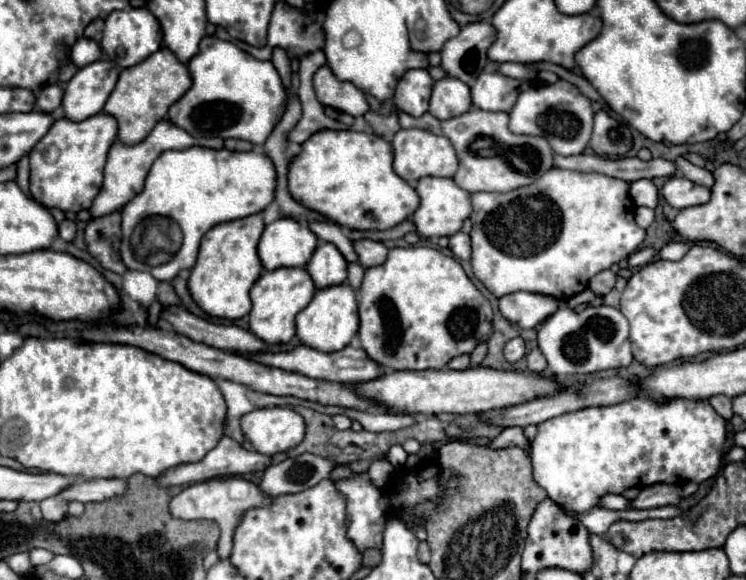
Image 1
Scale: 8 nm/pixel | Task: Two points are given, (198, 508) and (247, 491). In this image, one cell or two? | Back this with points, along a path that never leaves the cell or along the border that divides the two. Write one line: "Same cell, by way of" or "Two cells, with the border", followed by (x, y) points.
Same cell, by way of (219, 490)

